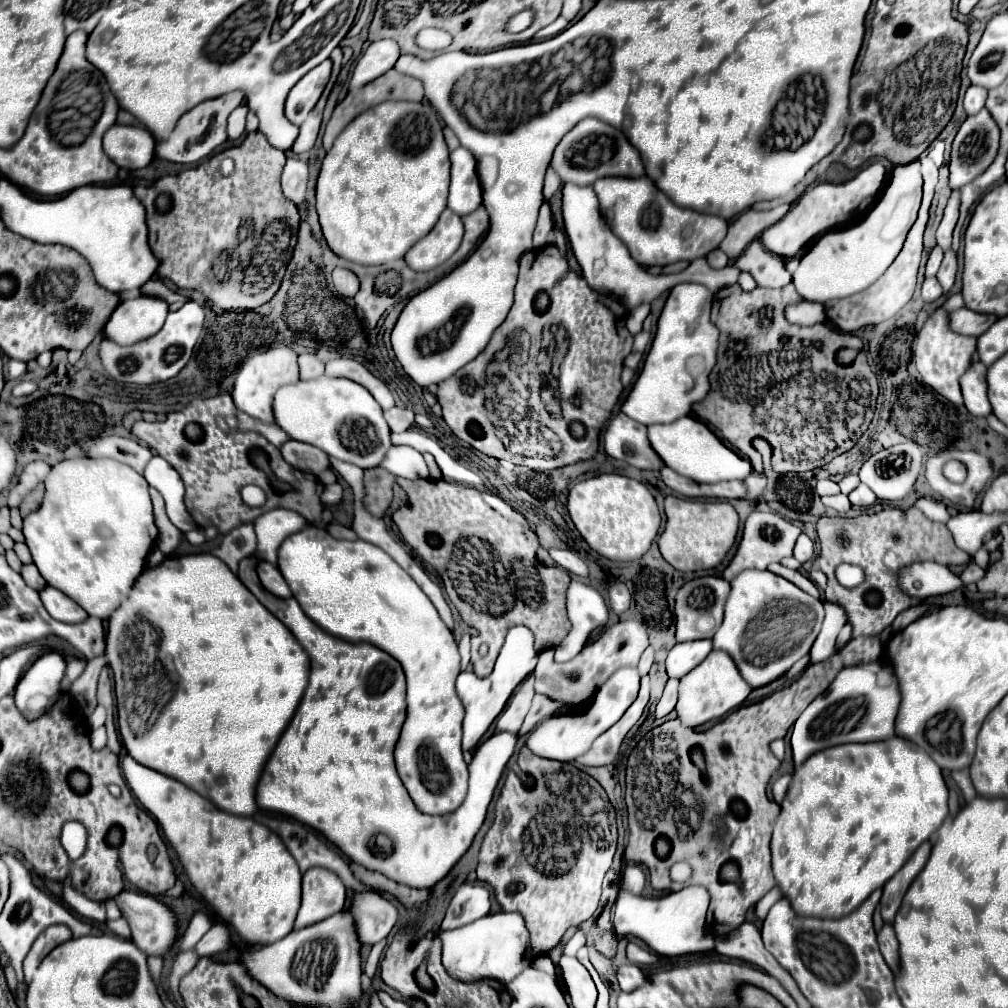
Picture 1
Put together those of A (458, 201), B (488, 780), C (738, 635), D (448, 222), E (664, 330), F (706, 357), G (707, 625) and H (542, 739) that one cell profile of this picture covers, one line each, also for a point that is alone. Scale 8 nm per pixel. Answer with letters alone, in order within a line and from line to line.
A
B
C
D
E F
G
H

